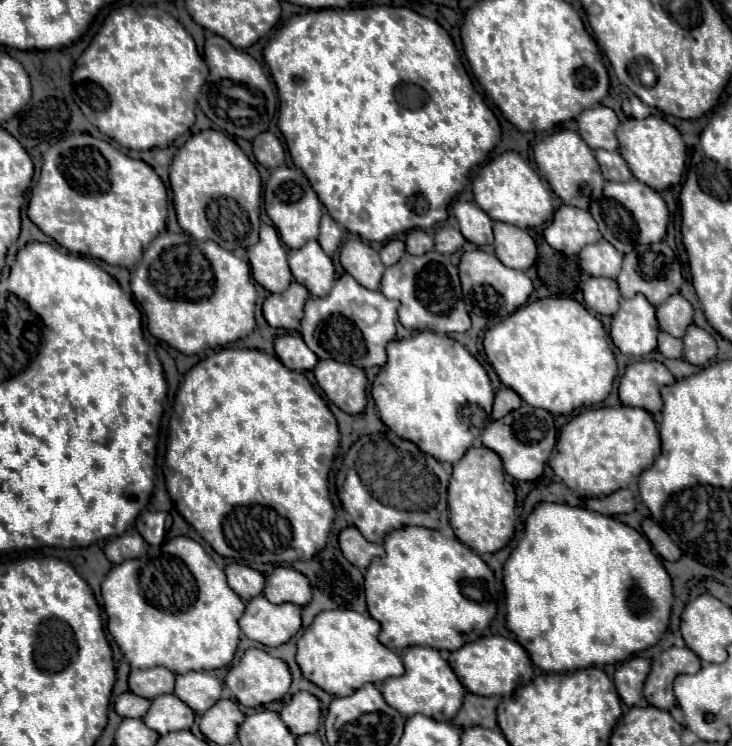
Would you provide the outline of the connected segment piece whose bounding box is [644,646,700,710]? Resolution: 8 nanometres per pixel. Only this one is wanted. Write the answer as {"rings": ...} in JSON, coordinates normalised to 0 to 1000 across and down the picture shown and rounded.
{"rings":[[[913,869],[891,890],[891,901],[880,917],[880,936],[885,944],[915,952],[923,946],[918,914],[929,903],[948,903],[956,898],[956,882],[940,869]]]}

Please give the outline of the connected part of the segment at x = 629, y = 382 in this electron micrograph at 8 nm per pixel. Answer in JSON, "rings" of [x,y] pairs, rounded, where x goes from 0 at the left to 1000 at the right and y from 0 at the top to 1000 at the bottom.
{"rings":[[[874,483],[858,488],[852,504],[847,507],[847,536],[855,544],[883,547],[888,555],[904,550],[902,520],[921,515],[915,496],[896,483]]]}

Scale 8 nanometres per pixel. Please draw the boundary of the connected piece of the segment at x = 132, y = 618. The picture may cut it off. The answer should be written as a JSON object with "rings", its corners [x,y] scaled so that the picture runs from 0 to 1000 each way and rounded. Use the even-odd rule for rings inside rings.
{"rings":[[[257,720],[224,727],[216,751],[219,753],[210,756],[208,780],[191,786],[194,804],[183,799],[167,802],[172,769],[164,769],[164,764],[158,767],[158,761],[153,761],[139,780],[148,845],[178,893],[224,893],[238,903],[249,903],[260,898],[295,898],[314,890],[320,882],[317,871],[322,874],[328,858],[325,828],[333,820],[333,807],[306,783],[306,764],[295,759],[290,745],[270,727]]]}

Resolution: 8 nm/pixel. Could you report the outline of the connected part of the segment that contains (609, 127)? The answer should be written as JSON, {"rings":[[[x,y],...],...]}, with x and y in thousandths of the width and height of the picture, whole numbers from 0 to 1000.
{"rings":[[[814,139],[811,145],[801,145],[790,155],[790,180],[801,188],[801,193],[809,201],[825,198],[825,201],[842,201],[842,172],[844,172],[844,155],[836,145]]]}

